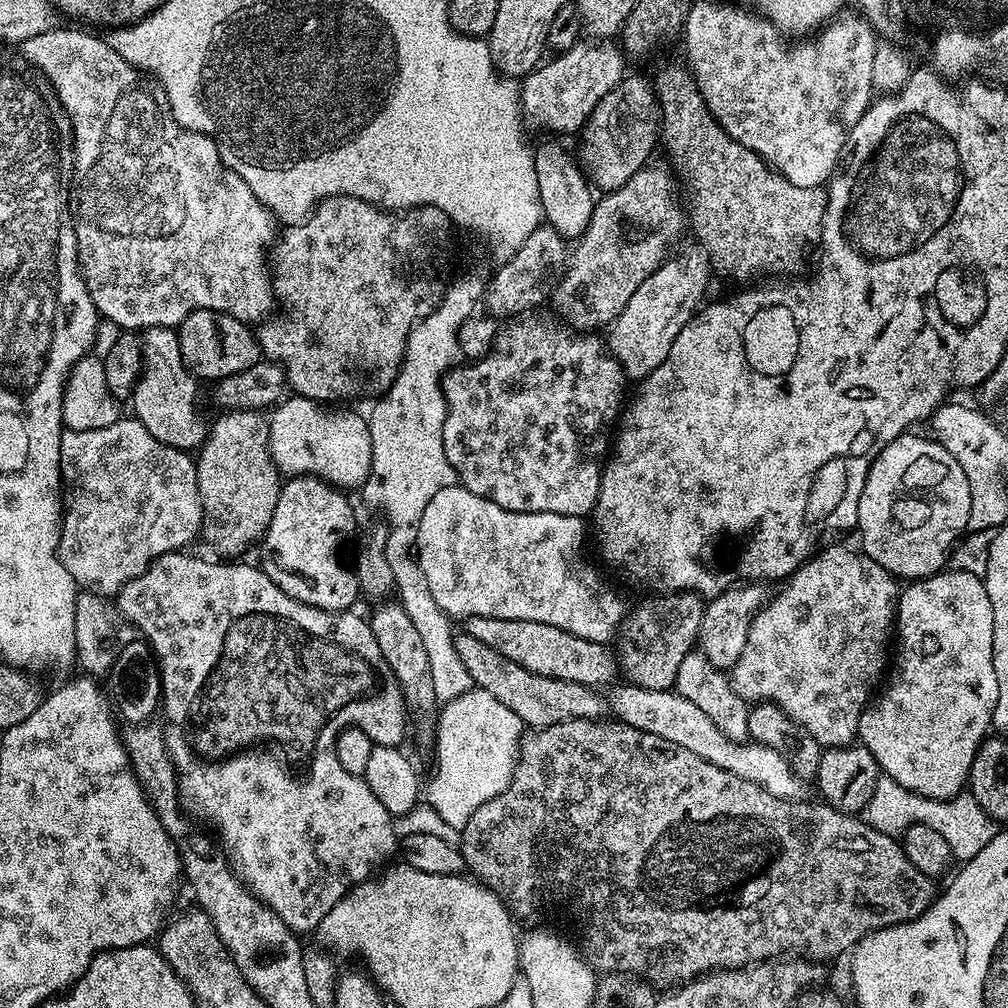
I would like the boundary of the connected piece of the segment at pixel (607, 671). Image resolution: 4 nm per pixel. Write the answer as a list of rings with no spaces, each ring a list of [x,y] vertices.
[[[470,616],[466,620],[466,630],[470,638],[478,638],[478,642],[490,646],[490,650],[498,650],[502,658],[510,658],[510,662],[518,662],[518,666],[530,670],[530,674],[542,674],[562,682],[578,682],[594,689],[599,689],[600,684],[611,685],[611,680],[618,676],[618,660],[612,657],[609,647],[546,622]]]

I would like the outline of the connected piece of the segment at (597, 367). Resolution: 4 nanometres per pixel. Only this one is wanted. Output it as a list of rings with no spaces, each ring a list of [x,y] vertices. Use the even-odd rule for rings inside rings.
[[[521,314],[501,323],[500,333],[497,334],[496,341],[492,343],[492,351],[487,352],[480,360],[461,363],[445,373],[443,390],[446,418],[442,436],[445,440],[446,458],[449,459],[450,466],[456,471],[457,481],[466,490],[470,490],[476,496],[486,498],[506,510],[566,514],[584,518],[596,507],[596,499],[600,493],[602,461],[609,455],[610,441],[613,439],[614,429],[622,416],[626,377],[619,362],[612,357],[609,345],[601,337],[600,341],[596,337],[599,335],[595,331],[577,330],[551,315],[549,315],[550,317],[536,315],[540,314]]]

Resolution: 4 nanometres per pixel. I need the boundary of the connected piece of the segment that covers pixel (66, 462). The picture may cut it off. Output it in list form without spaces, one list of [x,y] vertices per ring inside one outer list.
[[[121,418],[110,426],[102,426],[102,430],[82,430],[81,432],[65,430],[60,447],[60,479],[62,481],[64,515],[60,526],[60,541],[56,557],[60,559],[62,566],[66,566],[66,570],[70,570],[70,578],[74,578],[74,582],[84,590],[101,594],[119,592],[126,582],[142,575],[152,565],[153,560],[157,560],[162,554],[187,549],[189,547],[187,544],[195,542],[196,535],[202,532],[206,524],[202,498],[198,490],[195,459],[185,449],[171,448],[158,442],[158,438],[154,438],[154,434],[150,434],[150,430],[146,430],[146,426],[142,426],[142,422],[135,418]]]

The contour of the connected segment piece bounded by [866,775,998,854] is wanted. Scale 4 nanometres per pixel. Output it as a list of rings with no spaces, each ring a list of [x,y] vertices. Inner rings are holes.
[[[881,775],[874,786],[874,794],[870,798],[866,809],[867,823],[877,828],[879,832],[884,832],[887,836],[899,837],[908,827],[916,823],[924,823],[930,826],[931,830],[940,831],[945,838],[956,836],[960,844],[968,844],[972,840],[972,852],[978,854],[982,846],[986,846],[993,838],[996,837],[998,825],[995,820],[990,819],[986,810],[978,806],[978,802],[971,794],[961,794],[952,797],[951,800],[935,800],[914,794],[906,790],[906,786],[898,786],[894,778]],[[960,804],[972,804],[972,824],[964,824],[964,812],[960,812]]]

